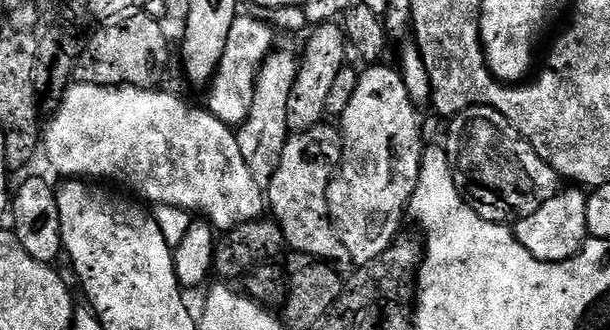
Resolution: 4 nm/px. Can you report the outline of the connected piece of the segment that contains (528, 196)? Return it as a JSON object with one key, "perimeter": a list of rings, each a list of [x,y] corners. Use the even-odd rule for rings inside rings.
{"perimeter":[[[473,105],[464,111],[460,111],[456,116],[449,118],[450,130],[446,133],[444,148],[450,160],[450,169],[454,172],[454,182],[458,188],[458,193],[465,199],[466,204],[472,206],[476,215],[480,215],[486,221],[496,221],[499,223],[517,223],[524,220],[532,211],[540,211],[548,199],[552,199],[560,192],[560,178],[558,172],[544,163],[540,155],[496,111],[487,105]]]}

